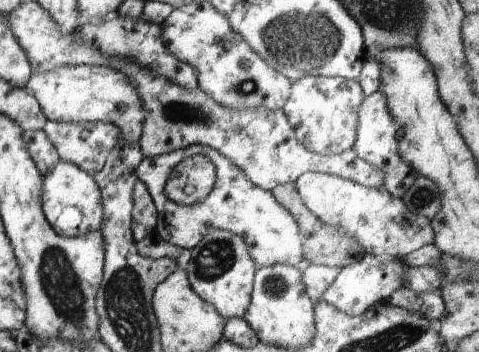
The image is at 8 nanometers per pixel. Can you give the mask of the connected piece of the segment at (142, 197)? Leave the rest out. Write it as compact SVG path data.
M140 179L135 181L133 189L133 234L139 242L146 236L155 234L157 227L157 209L147 187Z

